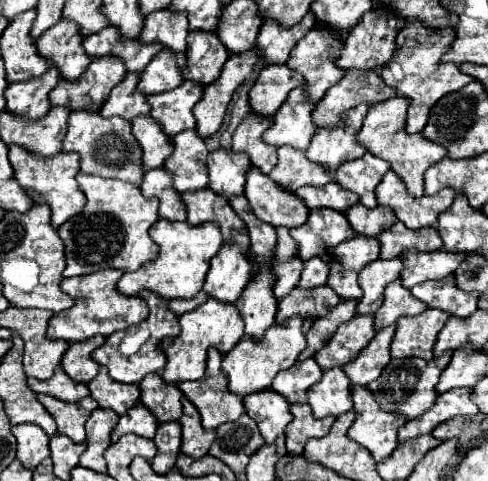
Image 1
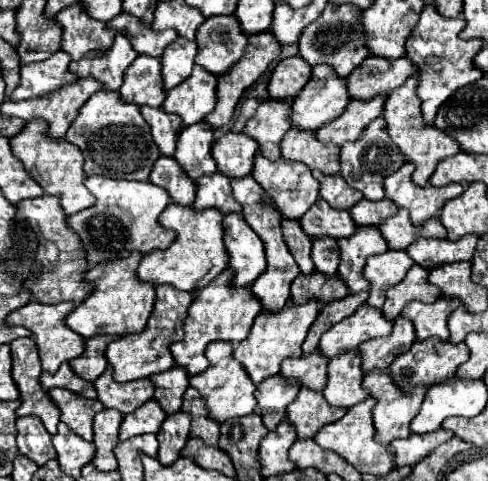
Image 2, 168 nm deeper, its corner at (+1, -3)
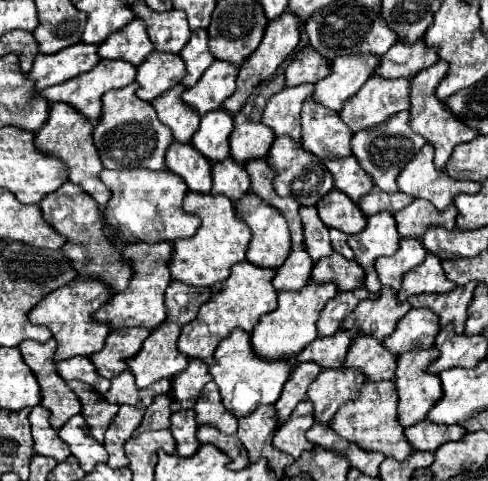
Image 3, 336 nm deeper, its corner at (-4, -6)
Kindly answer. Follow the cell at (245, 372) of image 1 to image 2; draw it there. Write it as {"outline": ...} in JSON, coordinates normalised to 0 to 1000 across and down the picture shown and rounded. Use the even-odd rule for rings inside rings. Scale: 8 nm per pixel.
{"outline":[[[631,622],[619,634],[586,630],[574,647],[549,647],[549,642],[533,647],[533,655],[525,659],[525,667],[516,676],[512,696],[480,721],[480,742],[500,759],[500,767],[508,771],[508,780],[520,796],[533,796],[545,784],[566,780],[574,767],[574,755],[586,742],[615,742],[619,738],[615,721],[627,705],[635,676],[652,659],[656,638],[660,634],[652,622]]]}

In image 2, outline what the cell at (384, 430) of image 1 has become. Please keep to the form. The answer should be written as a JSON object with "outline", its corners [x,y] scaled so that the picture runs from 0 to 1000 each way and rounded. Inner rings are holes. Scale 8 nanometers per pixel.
{"outline":[[[795,763],[783,775],[746,780],[746,805],[758,809],[758,825],[770,830],[770,917],[799,921],[807,913],[832,913],[840,904],[836,884],[857,863],[873,809],[848,809],[848,817],[816,817],[807,792],[799,792]]]}

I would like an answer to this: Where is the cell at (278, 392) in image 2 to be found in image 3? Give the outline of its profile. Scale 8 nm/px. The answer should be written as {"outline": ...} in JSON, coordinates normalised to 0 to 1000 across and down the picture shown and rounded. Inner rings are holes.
{"outline":[[[605,757],[605,765],[596,769],[584,802],[580,802],[580,815],[572,823],[572,832],[564,836],[564,852],[568,852],[568,869],[572,877],[588,877],[596,857],[605,852],[605,844],[625,832],[629,823],[629,807],[633,798],[645,790],[645,782],[658,773],[658,765],[650,757]]]}

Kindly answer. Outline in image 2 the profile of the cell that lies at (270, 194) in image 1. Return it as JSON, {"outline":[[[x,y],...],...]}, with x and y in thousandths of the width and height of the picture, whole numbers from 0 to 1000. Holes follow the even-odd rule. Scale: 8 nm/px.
{"outline":[[[529,318],[525,335],[520,335],[516,368],[537,385],[537,393],[549,401],[549,410],[561,418],[561,426],[590,455],[615,455],[652,414],[652,376],[639,368],[635,351],[627,351],[627,343],[619,343],[615,335],[586,335],[578,326],[570,335],[553,335],[553,331],[537,326],[537,318]]]}

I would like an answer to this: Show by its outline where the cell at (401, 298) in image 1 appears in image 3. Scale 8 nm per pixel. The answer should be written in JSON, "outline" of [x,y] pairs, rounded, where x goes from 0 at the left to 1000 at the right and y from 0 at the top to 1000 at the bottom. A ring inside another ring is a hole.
{"outline":[[[875,528],[871,545],[834,565],[834,574],[826,574],[826,595],[814,607],[814,624],[830,628],[838,615],[846,611],[867,611],[867,607],[924,607],[932,599],[932,590],[924,590],[912,574],[908,574],[908,557],[904,557],[904,541],[895,532]]]}

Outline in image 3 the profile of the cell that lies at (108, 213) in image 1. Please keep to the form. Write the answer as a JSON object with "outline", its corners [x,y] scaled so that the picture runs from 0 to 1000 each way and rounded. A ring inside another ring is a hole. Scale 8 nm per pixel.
{"outline":[[[211,353],[203,374],[227,395],[227,416],[207,445],[211,486],[227,499],[232,516],[248,528],[256,511],[277,503],[326,503],[326,499],[367,499],[391,495],[408,457],[391,445],[379,445],[371,432],[375,407],[383,391],[375,391],[375,374],[350,366],[350,358],[301,358],[301,353]]]}

